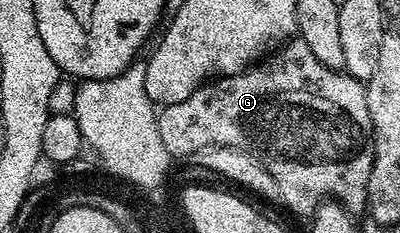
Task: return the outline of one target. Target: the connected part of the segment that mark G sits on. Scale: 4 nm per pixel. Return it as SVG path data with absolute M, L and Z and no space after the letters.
M295 37L288 43L282 44L277 51L266 56L265 59L257 62L245 71L238 72L237 75L223 75L213 81L207 81L184 101L176 101L176 105L168 105L158 111L158 128L160 129L160 141L164 141L164 149L168 149L171 157L189 157L198 150L206 147L232 147L236 150L244 151L253 156L262 164L264 169L272 175L272 180L279 186L279 197L283 204L290 211L295 211L298 215L313 216L314 210L327 201L337 201L350 212L358 217L366 211L366 198L368 197L368 177L372 173L372 161L374 160L374 134L372 133L372 121L368 117L368 97L366 89L358 80L342 71L333 71L328 65L324 65L316 59L312 49L304 45L301 37Z

